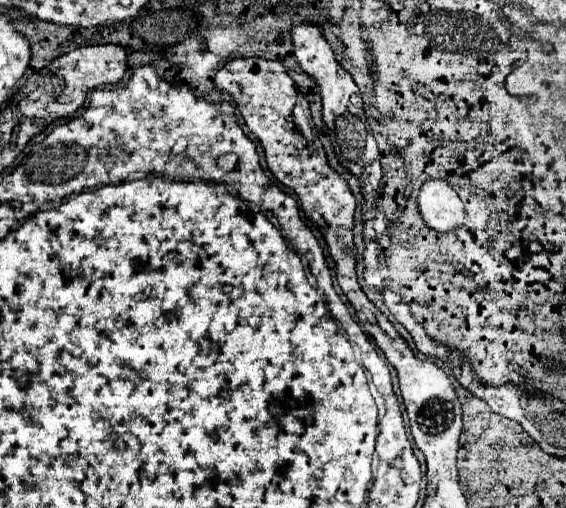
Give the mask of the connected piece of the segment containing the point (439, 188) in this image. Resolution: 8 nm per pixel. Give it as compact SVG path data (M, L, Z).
M444 180L424 182L418 194L418 210L426 224L436 232L448 232L466 222L460 196Z

